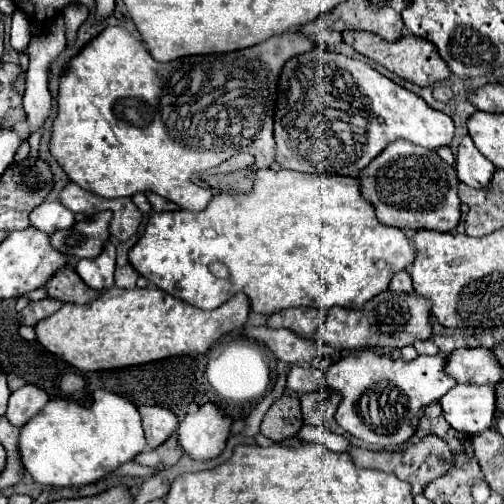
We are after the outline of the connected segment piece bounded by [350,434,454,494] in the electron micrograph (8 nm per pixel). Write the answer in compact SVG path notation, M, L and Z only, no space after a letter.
M430 434L426 438L422 438L418 444L408 446L406 450L390 452L390 450L368 450L368 448L354 446L350 450L350 454L354 458L354 464L360 466L360 468L376 468L376 470L392 472L400 480L406 480L412 486L412 492L414 494L422 494L424 488L432 480L440 478L442 474L448 474L450 472L450 466L454 466L454 452L446 446L446 442L442 442L442 438L434 438Z

